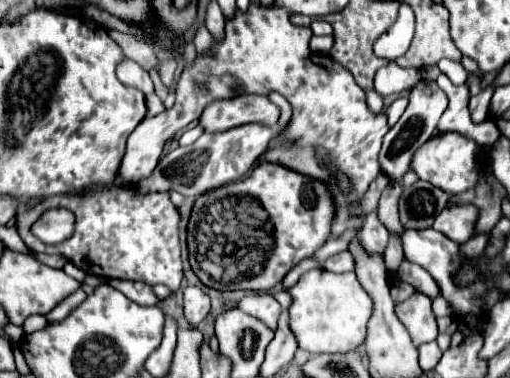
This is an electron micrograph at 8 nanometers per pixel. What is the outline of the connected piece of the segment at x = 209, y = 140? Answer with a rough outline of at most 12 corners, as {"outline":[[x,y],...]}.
{"outline":[[244,124],[178,146],[138,184],[198,196],[242,178],[272,130]]}

